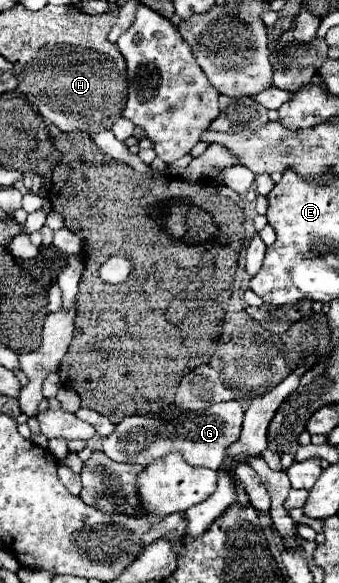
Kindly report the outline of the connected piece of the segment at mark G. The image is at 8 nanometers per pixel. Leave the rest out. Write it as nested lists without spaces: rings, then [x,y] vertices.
[[[238,401],[216,403],[204,411],[182,411],[172,419],[158,419],[158,415],[132,415],[124,417],[112,435],[104,439],[104,453],[120,463],[138,463],[148,465],[158,457],[164,457],[170,451],[184,453],[186,461],[194,467],[218,469],[222,465],[226,447],[240,437],[244,411]]]

